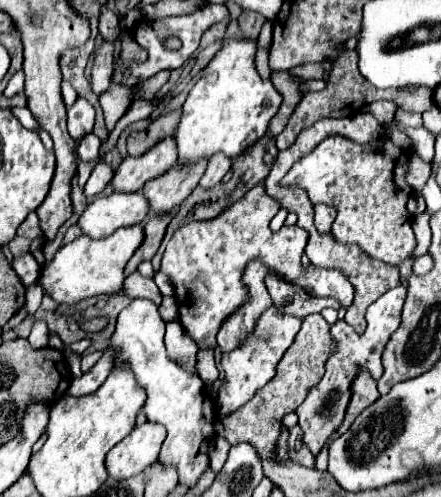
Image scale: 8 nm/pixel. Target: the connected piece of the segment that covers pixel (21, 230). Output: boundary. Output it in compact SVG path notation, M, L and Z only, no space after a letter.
M31 212L31 214L23 220L23 223L21 223L17 229L17 233L30 240L34 240L42 235L41 228L39 228L39 216L37 216L37 212Z

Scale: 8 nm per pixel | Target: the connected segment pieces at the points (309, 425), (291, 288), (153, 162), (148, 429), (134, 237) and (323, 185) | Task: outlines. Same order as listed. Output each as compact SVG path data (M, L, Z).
M397 286L387 290L381 298L377 298L369 310L367 310L367 332L361 336L357 334L345 320L337 320L331 324L331 336L335 340L335 352L331 352L327 364L325 364L325 376L323 380L307 394L305 402L295 410L301 420L303 430L303 442L309 446L313 454L319 454L327 438L337 430L337 426L343 422L345 408L351 398L351 382L357 374L357 366L367 368L373 378L381 378L383 364L381 364L381 352L389 340L389 336L401 324L401 313L407 296L405 286Z
M267 276L265 284L267 284L267 290L273 298L273 306L281 308L281 312L287 312L291 316L305 318L313 312L321 312L325 306L339 308L337 300L333 300L333 298L311 298L299 286L285 282L277 276Z
M171 136L155 144L139 158L127 156L111 178L111 186L117 192L137 192L145 182L161 176L177 164L177 150Z
M145 422L133 428L119 444L115 444L105 460L105 468L111 478L127 480L141 474L145 468L157 462L161 444L165 440L165 428L159 424Z
M139 224L119 228L117 232L101 240L79 236L75 242L65 244L63 248L57 250L55 258L41 270L39 284L57 304L63 306L77 306L93 296L115 294L123 288L125 264L139 248L141 240L143 240L143 228Z
M329 136L311 154L293 164L281 186L303 188L311 204L331 204L337 208L340 227L332 227L337 242L363 248L367 256L391 266L399 266L417 246L411 216L405 208L411 188L405 184L405 152L387 138L369 144L355 144L341 136Z

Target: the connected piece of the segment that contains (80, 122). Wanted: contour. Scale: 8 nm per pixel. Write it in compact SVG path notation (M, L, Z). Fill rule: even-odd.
M77 98L77 102L71 108L67 108L69 134L73 138L89 134L93 128L93 118L95 118L95 114L93 114L91 104L85 98Z

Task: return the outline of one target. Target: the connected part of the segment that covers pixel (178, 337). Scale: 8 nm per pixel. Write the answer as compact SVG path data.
M167 322L165 346L167 346L167 354L171 356L171 360L175 360L187 372L191 372L195 376L199 374L197 372L199 346L187 336L187 332L183 330L183 326L179 322Z

